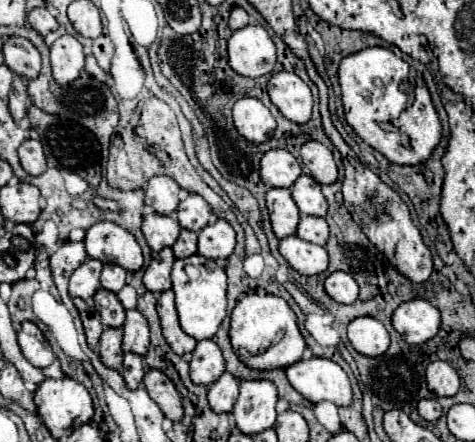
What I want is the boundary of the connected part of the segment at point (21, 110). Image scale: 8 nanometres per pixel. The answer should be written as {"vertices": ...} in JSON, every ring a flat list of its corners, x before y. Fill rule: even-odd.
{"vertices":[[14,76,14,82,12,82,12,90,10,90,10,96,8,96,8,108,10,108,10,114,16,122,20,122,24,116,26,116,26,110,30,106,30,96,28,96,28,90,26,90,26,82,22,76]]}

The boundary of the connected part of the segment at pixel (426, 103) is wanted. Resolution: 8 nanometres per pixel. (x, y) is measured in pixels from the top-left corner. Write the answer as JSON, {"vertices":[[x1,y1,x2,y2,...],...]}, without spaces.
{"vertices":[[366,48,362,52,346,56,340,62,338,78,340,78,340,88,342,88,346,122,354,128,354,132,366,144,370,144,374,150,382,152,390,162,402,164,402,166,422,164,432,156,434,148,442,140,442,122,432,104,432,98,430,98,430,92,426,88,422,74,416,74,408,62,398,58,388,48]]}

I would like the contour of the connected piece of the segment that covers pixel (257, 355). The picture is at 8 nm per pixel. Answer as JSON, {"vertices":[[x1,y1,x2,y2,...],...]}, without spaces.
{"vertices":[[258,292,246,294,232,310,230,340,234,352,238,352,240,360,246,366,262,368,262,370,286,368,298,362,306,350,306,342,298,328,298,318,288,306,288,302,280,296,258,294]]}

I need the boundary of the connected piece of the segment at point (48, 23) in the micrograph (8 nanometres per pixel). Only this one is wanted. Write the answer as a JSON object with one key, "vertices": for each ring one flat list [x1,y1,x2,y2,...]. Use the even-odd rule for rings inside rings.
{"vertices":[[34,8,30,14,28,14,28,24,42,36,46,36,48,32,54,32,58,30,58,20,46,10,46,8]]}

